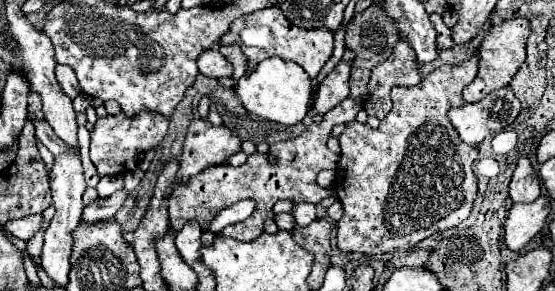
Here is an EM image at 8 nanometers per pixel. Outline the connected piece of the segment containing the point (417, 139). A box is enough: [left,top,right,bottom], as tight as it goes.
[333,56,477,254]

